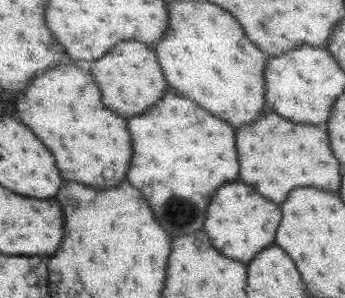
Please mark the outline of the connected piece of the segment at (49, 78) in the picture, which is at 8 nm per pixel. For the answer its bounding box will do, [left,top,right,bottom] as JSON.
[16,64,132,188]

